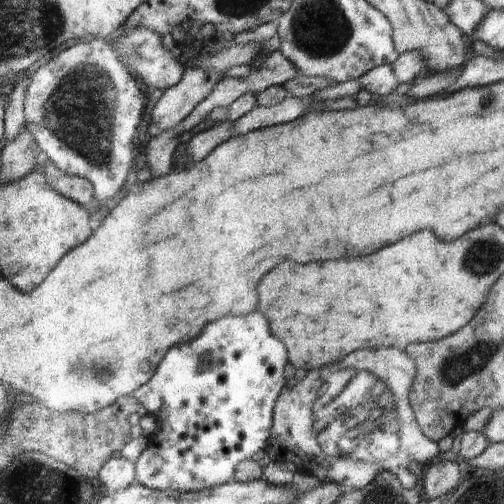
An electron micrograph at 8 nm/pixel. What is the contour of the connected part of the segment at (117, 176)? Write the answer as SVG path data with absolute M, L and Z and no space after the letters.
M90 39L49 56L32 72L25 88L25 126L31 132L34 143L57 164L62 174L86 177L93 186L94 203L100 205L114 198L128 178L134 158L132 138L146 108L146 96L126 65L117 50L104 39Z

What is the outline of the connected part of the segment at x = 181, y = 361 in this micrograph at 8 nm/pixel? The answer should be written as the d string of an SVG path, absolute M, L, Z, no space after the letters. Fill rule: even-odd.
M253 312L242 316L224 316L224 320L216 320L216 322L208 324L208 328L204 330L204 336L198 336L196 340L192 340L188 344L172 347L172 352L168 352L168 356L164 355L163 359L164 364L159 364L160 372L156 372L156 376L152 376L152 380L148 380L148 384L144 383L134 392L135 399L147 409L148 413L154 414L160 426L156 434L147 436L147 447L135 463L136 482L159 491L170 489L184 492L211 489L227 483L232 480L236 465L244 458L251 459L256 452L260 452L262 444L266 446L266 440L270 436L272 408L274 408L274 402L276 402L276 398L278 398L278 394L284 386L284 368L286 368L286 362L288 362L283 341L274 335L271 330L270 319L264 316L262 312Z

